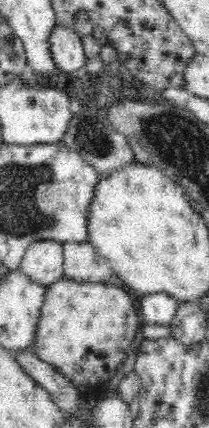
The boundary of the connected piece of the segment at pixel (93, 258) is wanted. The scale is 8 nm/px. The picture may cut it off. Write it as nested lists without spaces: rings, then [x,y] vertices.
[[[68,242],[63,244],[64,279],[77,282],[109,283],[115,277],[108,260],[96,253],[96,248],[88,242]]]

